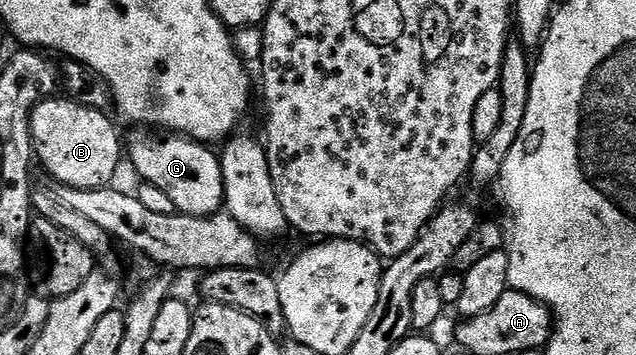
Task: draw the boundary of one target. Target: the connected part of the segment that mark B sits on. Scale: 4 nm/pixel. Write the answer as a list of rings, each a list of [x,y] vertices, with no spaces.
[[[50,97],[42,99],[33,110],[31,117],[31,133],[33,134],[33,149],[36,158],[45,166],[45,171],[53,179],[58,179],[61,187],[75,189],[95,189],[110,186],[115,167],[123,158],[123,139],[117,136],[117,127],[104,111],[96,111],[84,107],[68,97]]]

